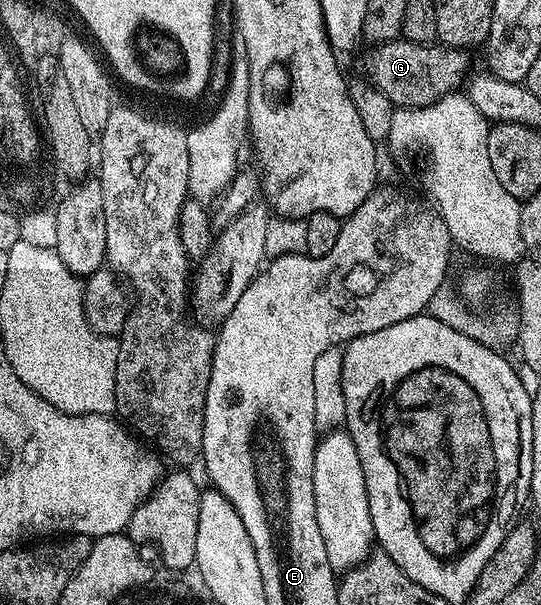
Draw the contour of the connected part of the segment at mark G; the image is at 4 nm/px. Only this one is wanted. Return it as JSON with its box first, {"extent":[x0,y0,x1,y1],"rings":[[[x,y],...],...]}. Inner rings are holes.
{"extent":[365,39,470,108],"rings":[[[404,39],[378,44],[369,53],[365,61],[365,73],[370,85],[373,85],[394,107],[425,108],[449,93],[456,93],[466,84],[470,76],[470,54],[464,49],[453,49],[449,45],[434,43],[420,45]]]}

